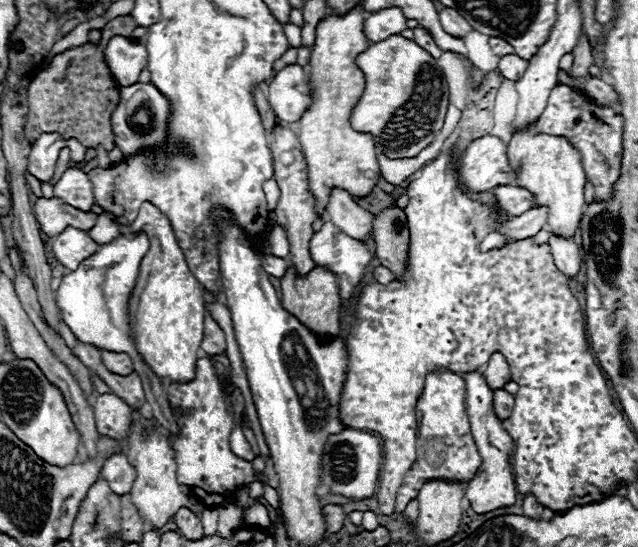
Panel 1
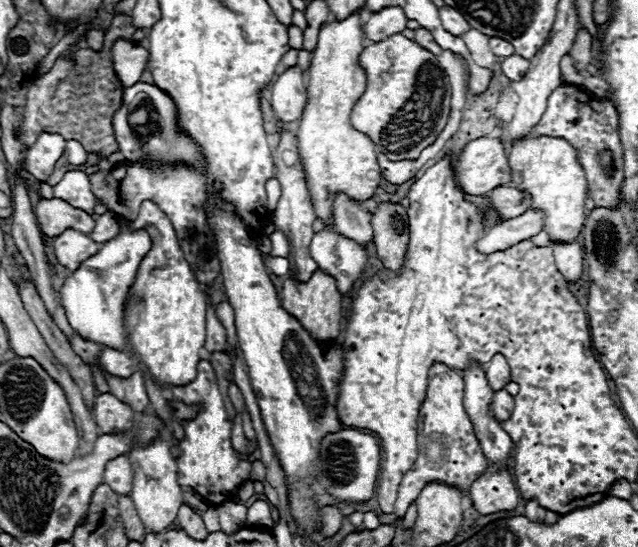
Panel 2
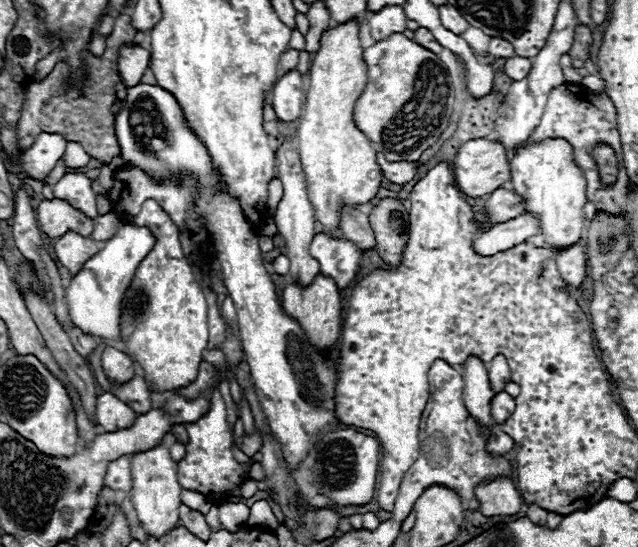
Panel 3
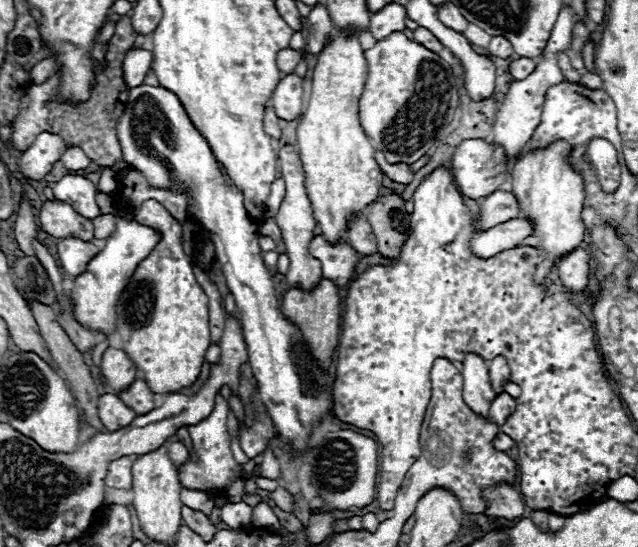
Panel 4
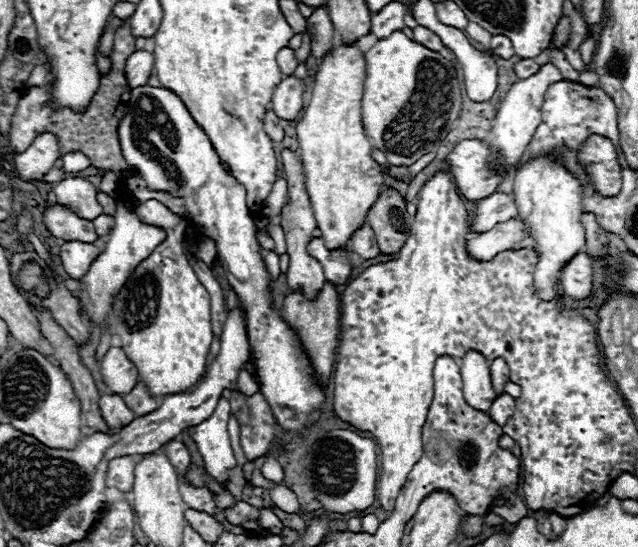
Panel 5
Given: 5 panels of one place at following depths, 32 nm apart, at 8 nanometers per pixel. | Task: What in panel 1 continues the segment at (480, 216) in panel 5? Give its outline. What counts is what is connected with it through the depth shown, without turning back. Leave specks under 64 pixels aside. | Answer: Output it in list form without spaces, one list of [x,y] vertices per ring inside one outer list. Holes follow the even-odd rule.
[[[496,186],[492,192],[496,194],[498,206],[508,216],[520,216],[536,204],[536,196],[518,186]]]

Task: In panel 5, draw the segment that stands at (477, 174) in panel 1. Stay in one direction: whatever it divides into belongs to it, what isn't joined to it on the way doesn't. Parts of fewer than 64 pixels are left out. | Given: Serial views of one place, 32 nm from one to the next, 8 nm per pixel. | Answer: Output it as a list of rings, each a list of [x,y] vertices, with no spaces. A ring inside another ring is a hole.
[[[462,140],[454,146],[448,162],[452,162],[452,172],[458,190],[468,200],[480,200],[494,194],[502,184],[504,176],[500,170],[488,164],[490,146],[482,140]]]

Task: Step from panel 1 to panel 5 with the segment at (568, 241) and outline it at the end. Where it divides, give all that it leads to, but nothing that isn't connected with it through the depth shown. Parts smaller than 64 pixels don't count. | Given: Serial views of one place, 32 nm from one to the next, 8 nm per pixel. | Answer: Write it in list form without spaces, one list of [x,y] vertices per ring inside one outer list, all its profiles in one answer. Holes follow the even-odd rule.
[[[578,252],[562,266],[562,286],[572,300],[592,294],[592,258],[586,252]]]

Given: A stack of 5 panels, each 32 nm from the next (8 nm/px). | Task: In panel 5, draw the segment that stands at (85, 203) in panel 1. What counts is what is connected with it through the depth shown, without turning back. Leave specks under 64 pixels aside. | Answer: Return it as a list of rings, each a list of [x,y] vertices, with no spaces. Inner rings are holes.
[[[66,176],[60,182],[56,182],[52,190],[58,202],[64,202],[64,206],[72,206],[72,210],[76,210],[76,214],[80,214],[82,218],[94,220],[102,214],[102,208],[96,202],[98,190],[92,182],[84,178]]]

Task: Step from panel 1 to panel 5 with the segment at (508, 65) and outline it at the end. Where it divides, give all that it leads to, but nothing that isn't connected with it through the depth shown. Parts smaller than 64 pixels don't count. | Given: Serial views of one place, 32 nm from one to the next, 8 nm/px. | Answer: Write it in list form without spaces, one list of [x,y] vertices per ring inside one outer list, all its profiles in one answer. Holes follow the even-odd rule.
[[[522,58],[520,62],[514,64],[514,74],[516,74],[516,78],[522,80],[522,78],[532,76],[538,68],[540,68],[540,66],[538,66],[534,60],[530,60],[530,58]]]

